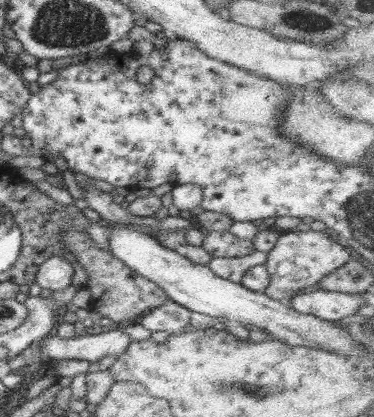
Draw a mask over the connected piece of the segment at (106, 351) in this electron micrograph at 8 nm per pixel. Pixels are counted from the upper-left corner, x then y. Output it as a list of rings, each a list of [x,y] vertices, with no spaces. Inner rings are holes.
[[[95,329],[86,336],[65,339],[52,333],[40,342],[44,358],[57,361],[87,360],[90,364],[106,356],[121,356],[129,344],[129,334],[117,329],[110,332]]]

